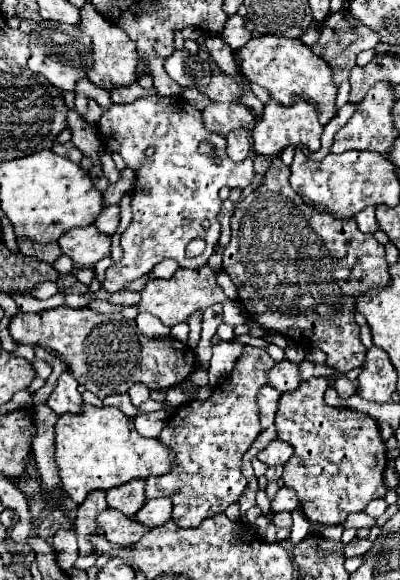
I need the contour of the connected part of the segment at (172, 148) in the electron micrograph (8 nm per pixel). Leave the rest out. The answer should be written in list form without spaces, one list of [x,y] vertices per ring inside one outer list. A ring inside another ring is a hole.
[[[149,94],[131,104],[111,102],[97,122],[97,132],[103,146],[111,152],[117,150],[137,178],[131,192],[133,220],[121,234],[123,258],[107,268],[103,288],[109,294],[121,292],[129,282],[151,272],[165,258],[175,258],[183,268],[205,266],[221,234],[221,224],[217,222],[221,200],[217,194],[223,186],[249,186],[255,178],[253,158],[247,156],[243,162],[233,162],[225,152],[225,138],[207,132],[201,112],[181,96]],[[201,140],[209,140],[215,146],[215,154],[221,158],[219,164],[197,152]],[[205,218],[213,222],[207,230],[201,224]],[[193,238],[207,242],[199,258],[185,256],[185,246]]]

